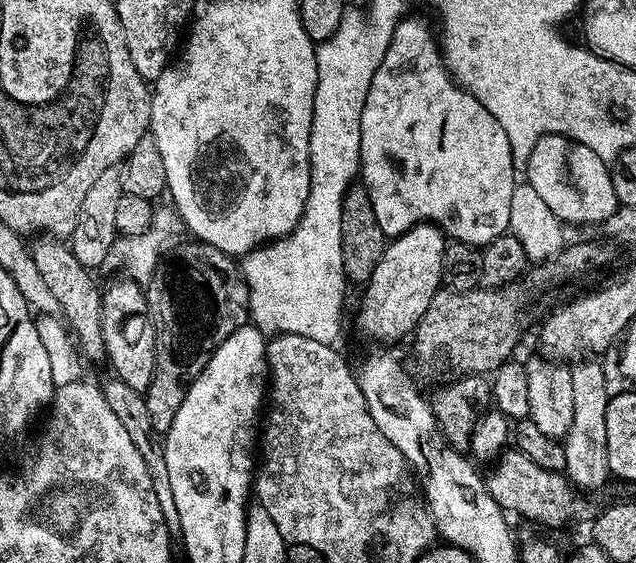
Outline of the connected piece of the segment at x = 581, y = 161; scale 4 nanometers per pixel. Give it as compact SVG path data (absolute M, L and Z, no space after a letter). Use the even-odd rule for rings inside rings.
M545 134L532 148L532 156L524 167L524 178L532 184L532 188L536 188L537 194L564 224L600 224L619 207L616 188L612 184L612 170L606 162L603 155L592 152L592 148L571 138L565 138L563 134Z

